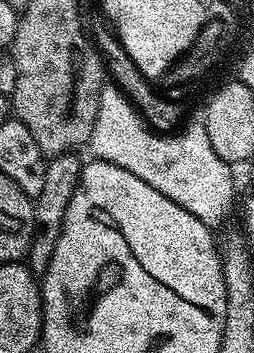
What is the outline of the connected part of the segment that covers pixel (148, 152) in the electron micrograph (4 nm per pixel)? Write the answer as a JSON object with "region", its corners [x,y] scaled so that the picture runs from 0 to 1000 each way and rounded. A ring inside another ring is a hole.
{"region":[[[417,244],[398,252],[390,312],[374,323],[374,357],[343,419],[366,428],[378,450],[516,482],[531,504],[563,504],[579,527],[610,527],[626,550],[768,606],[783,629],[858,640],[902,612],[902,586],[917,578],[921,479],[846,436],[803,348],[717,360],[693,380],[606,374],[472,249]]]}

